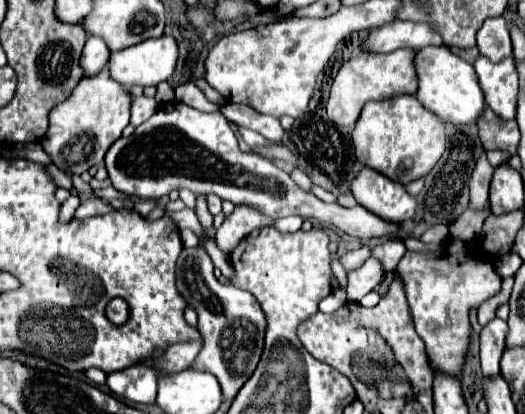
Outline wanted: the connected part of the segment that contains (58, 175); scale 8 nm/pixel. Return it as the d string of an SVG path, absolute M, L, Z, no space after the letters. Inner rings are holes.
M48 166L46 170L52 174L52 178L54 178L54 182L56 182L58 186L62 186L62 188L66 188L66 190L70 190L70 188L72 188L72 180L68 178L68 174L64 174L64 172L56 170L56 166Z

